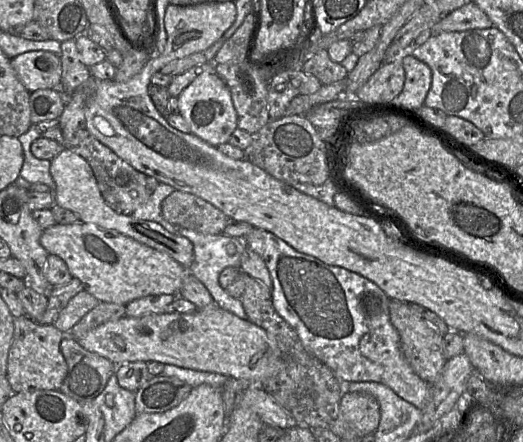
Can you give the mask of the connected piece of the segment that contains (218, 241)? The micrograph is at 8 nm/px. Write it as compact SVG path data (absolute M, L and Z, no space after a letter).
M177 226L178 231L175 235L182 236L188 239L194 248L194 261L189 267L189 272L192 273L210 292L214 301L224 310L231 312L240 319L247 320L248 316L243 307L242 301L231 297L228 292L219 284L219 276L221 272L227 267L235 267L240 269L241 256L245 250L246 240L243 238L233 238L223 234L209 235L200 232L188 230Z

